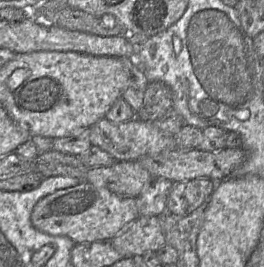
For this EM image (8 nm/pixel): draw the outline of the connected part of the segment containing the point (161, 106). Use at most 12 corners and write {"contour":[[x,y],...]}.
{"contour":[[149,82],[136,117],[153,122],[173,107],[162,82]]}

